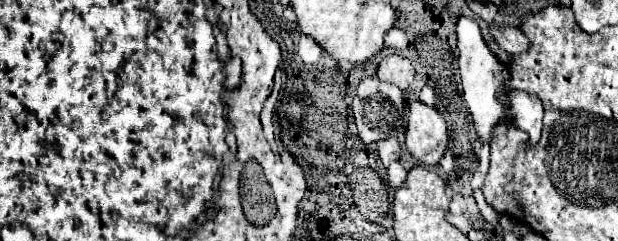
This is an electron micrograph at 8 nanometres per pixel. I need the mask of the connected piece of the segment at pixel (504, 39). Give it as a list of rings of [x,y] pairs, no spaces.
[[[493,27],[493,37],[501,49],[511,55],[521,55],[529,51],[531,43],[521,27]]]

